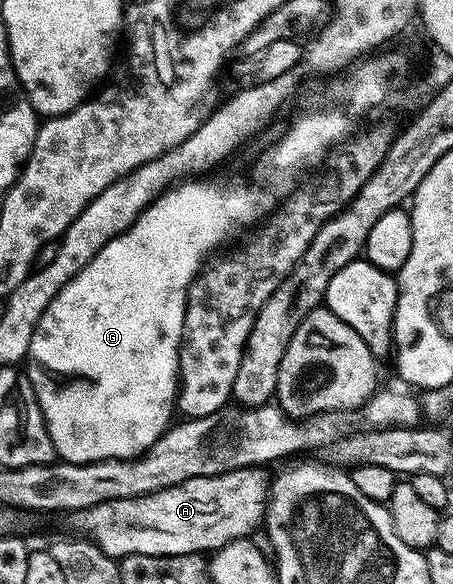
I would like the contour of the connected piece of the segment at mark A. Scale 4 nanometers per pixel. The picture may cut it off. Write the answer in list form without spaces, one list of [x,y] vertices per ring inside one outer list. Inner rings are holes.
[[[251,467],[211,477],[193,477],[155,493],[76,509],[68,521],[75,534],[93,541],[100,551],[115,559],[128,555],[206,555],[233,541],[249,538],[263,524],[272,490],[271,482],[266,482],[266,472],[265,468]]]

